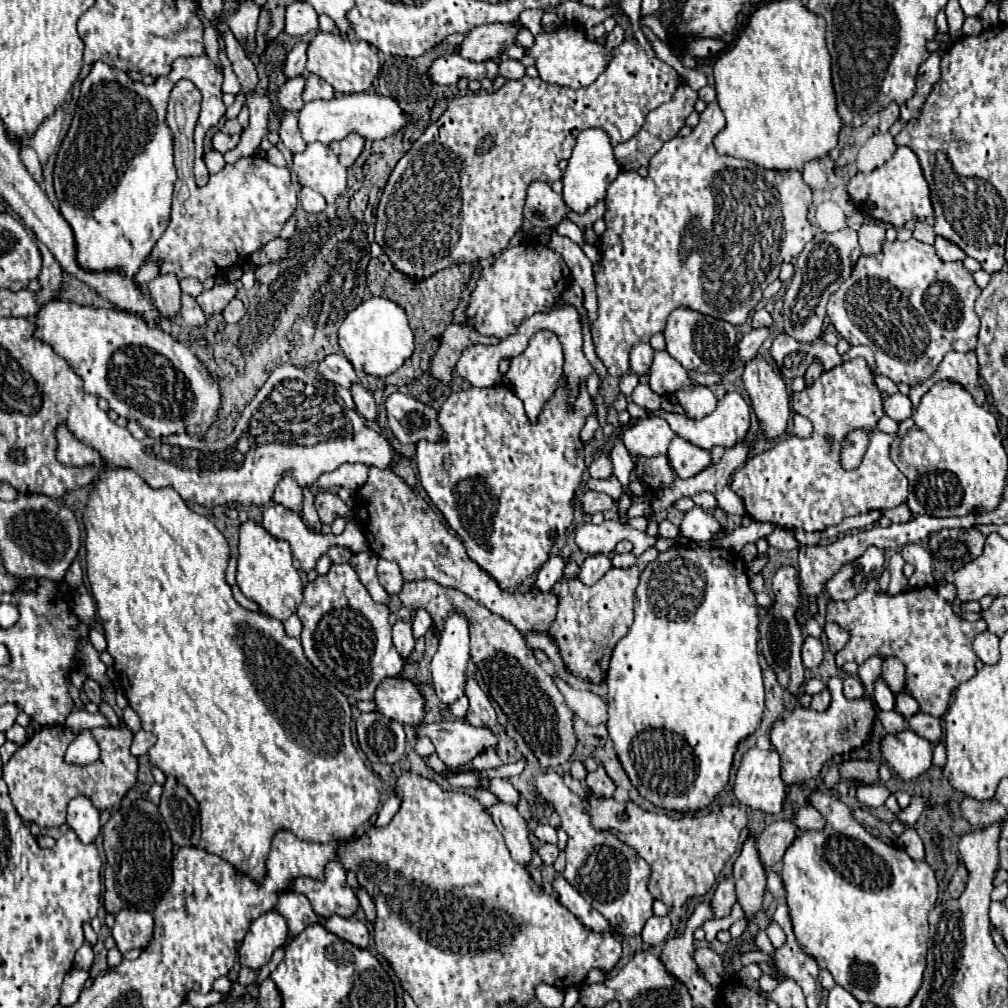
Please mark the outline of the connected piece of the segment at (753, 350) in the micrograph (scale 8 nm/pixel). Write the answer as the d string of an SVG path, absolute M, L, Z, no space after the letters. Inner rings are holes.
M767 326L767 328L751 330L749 334L745 334L743 340L741 340L741 344L739 344L739 350L737 350L737 360L739 362L751 360L757 354L759 346L771 336L771 330L773 330L773 326Z

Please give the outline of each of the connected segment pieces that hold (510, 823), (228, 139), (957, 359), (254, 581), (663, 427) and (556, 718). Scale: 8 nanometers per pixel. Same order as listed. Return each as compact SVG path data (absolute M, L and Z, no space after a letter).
M503 802L487 808L487 812L495 820L499 832L503 834L505 844L511 852L511 858L519 862L521 866L527 866L533 858L535 848L529 842L529 830L527 830L527 822L523 820L523 816L517 812L517 808L503 804Z
M215 132L213 134L213 148L219 150L221 154L233 150L237 146L237 142L239 142L239 134L233 134L233 136L227 136L223 132Z
M949 352L945 354L945 358L939 362L935 374L931 378L927 378L925 382L917 384L917 386L911 386L911 392L909 392L909 398L911 398L911 404L913 404L913 410L919 406L919 398L923 394L929 392L929 388L937 382L943 382L943 380L949 380L949 382L955 382L955 384L961 384L973 398L979 406L985 404L985 390L983 386L979 384L979 372L977 372L977 358L975 358L975 352Z
M247 520L239 532L237 584L241 592L261 606L261 612L285 622L303 600L303 582L291 564L291 548L285 540L275 540L261 524Z
M659 416L639 420L635 426L623 432L623 442L627 450L635 456L647 456L647 458L667 454L667 446L673 438L675 438L673 430Z
M427 578L421 582L405 582L399 594L405 608L427 610L435 624L435 638L441 636L445 626L445 618L449 612L461 612L469 622L471 636L471 660L481 672L481 678L491 694L491 698L501 706L507 718L513 722L515 730L523 736L527 746L533 750L541 768L557 768L569 762L577 738L573 730L573 714L567 708L563 694L559 692L555 680L537 664L533 652L527 648L523 634L501 616L493 614L485 606L471 600L467 594L437 586L437 582L429 582Z

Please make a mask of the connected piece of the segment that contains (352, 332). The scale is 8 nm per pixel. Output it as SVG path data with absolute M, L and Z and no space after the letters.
M369 298L365 302L361 302L353 312L349 312L347 318L343 320L343 324L339 328L339 346L345 354L345 358L353 364L353 368L357 372L363 370L365 374L383 378L383 376L393 374L413 354L413 332L407 324L407 316L401 306L397 306L395 302L385 300L385 298Z

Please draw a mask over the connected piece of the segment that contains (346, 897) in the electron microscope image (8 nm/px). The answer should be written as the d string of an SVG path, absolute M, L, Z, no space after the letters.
M339 858L327 862L323 880L297 876L291 880L289 890L307 896L313 912L321 918L329 918L333 914L351 918L359 908L357 894L351 890L349 884L345 884L345 868L341 866Z

